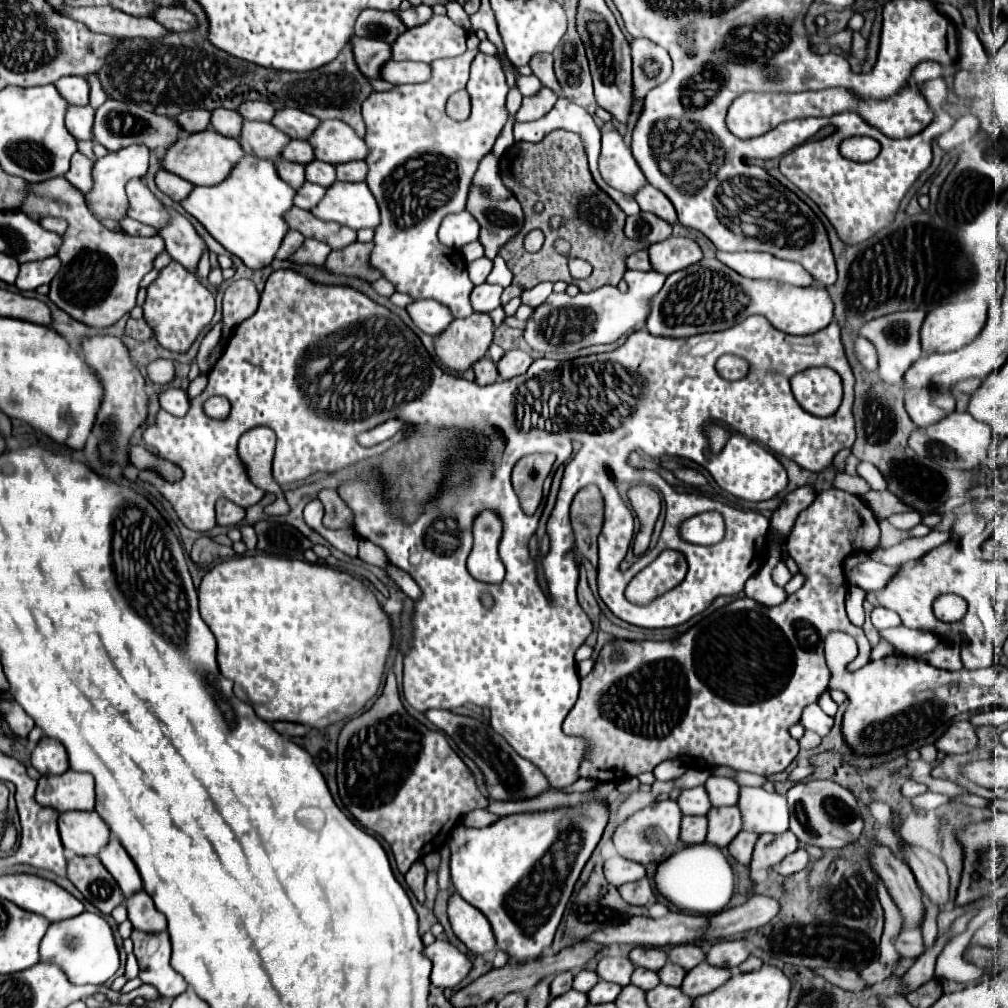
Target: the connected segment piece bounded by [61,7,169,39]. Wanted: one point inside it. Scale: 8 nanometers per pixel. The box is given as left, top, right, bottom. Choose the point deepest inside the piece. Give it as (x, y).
(107, 20)

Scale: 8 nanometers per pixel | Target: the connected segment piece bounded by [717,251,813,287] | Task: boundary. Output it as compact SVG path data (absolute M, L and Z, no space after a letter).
M717 251L717 259L727 267L735 269L739 275L749 279L775 279L789 285L807 287L813 283L813 277L793 261L783 261L769 253L725 253Z

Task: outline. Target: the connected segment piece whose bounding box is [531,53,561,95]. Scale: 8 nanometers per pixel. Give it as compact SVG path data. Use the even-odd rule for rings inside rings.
M549 53L545 55L535 55L531 59L531 69L533 69L533 75L551 91L555 91L557 95L561 95L561 85L557 83L557 77L553 73L553 57Z

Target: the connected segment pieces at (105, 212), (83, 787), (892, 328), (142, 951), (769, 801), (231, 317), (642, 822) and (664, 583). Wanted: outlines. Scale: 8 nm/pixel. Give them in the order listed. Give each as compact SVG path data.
M129 145L121 151L115 151L115 153L109 153L107 157L97 159L95 167L93 167L93 189L89 193L85 193L85 203L91 211L91 215L97 217L99 221L125 219L127 207L129 207L125 183L129 183L129 179L143 177L147 173L147 167L149 167L149 149L145 145Z
M67 769L63 775L45 775L37 783L37 803L65 811L93 811L95 809L95 781L89 773Z
M895 311L889 315L883 315L879 319L871 319L865 323L859 331L861 337L869 339L877 347L879 355L879 367L877 375L889 385L899 385L903 381L905 371L923 355L921 349L921 325L925 319L925 311Z
M131 933L135 957L139 961L139 979L153 985L161 997L177 997L187 989L185 979L169 965L169 933Z
M741 787L739 809L743 815L743 829L755 833L785 833L789 829L789 807L787 799L779 793L769 793L763 787Z
M251 279L231 281L223 295L223 341L233 333L233 329L251 317L259 305L259 291Z
M671 799L655 801L655 803L647 805L645 809L633 813L625 823L621 823L617 827L617 831L613 833L613 845L615 845L617 853L625 859L631 859L631 861L637 861L643 865L647 865L651 861L659 863L667 851L667 845L679 843L681 819L683 819L683 813L675 801L671 801Z
M667 549L663 551L651 565L637 573L637 577L627 585L627 599L631 603L643 605L653 601L655 597L667 593L681 583L687 571L687 561L679 551Z

